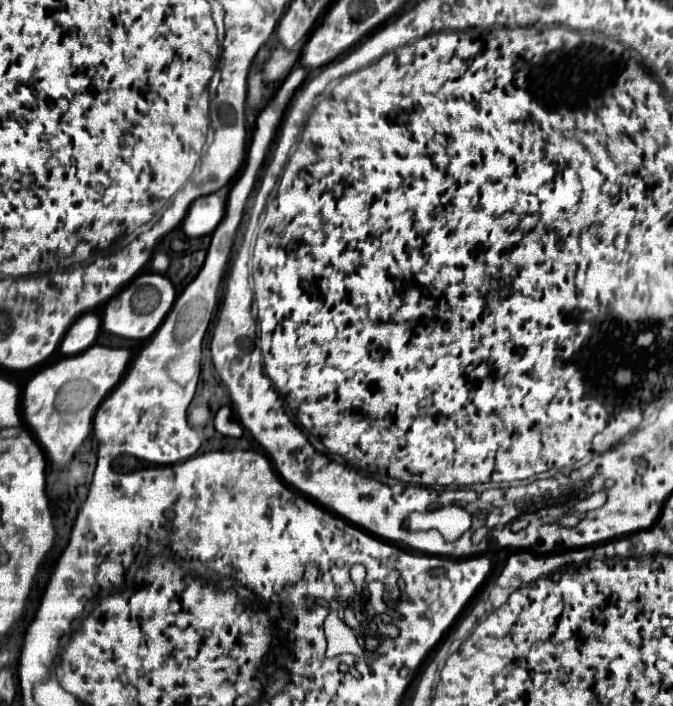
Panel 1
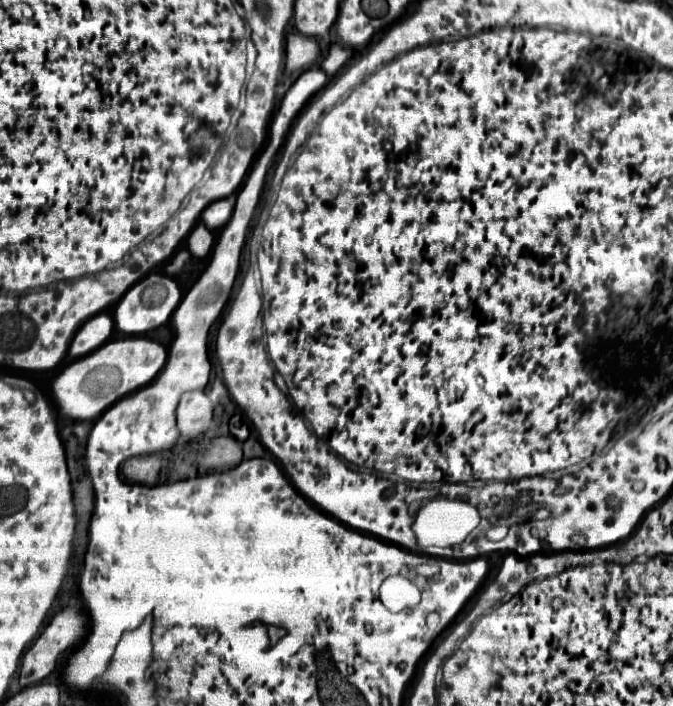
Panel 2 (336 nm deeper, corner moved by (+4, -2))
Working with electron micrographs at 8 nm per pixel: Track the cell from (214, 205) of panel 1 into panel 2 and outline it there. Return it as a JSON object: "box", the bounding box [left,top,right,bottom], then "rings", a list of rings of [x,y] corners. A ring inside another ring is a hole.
{"box":[201,199,235,231],"rings":[[[219,199],[215,203],[211,203],[203,215],[201,215],[201,221],[207,225],[207,229],[211,231],[219,231],[227,225],[231,213],[233,213],[233,207],[235,207],[235,199],[231,203],[231,199]]]}

